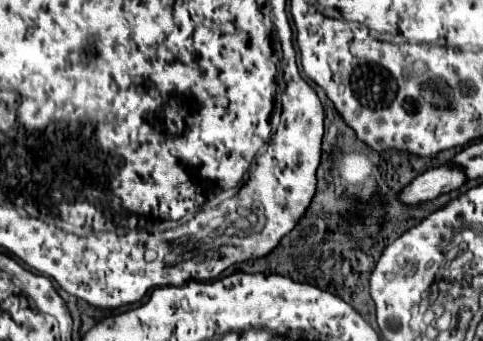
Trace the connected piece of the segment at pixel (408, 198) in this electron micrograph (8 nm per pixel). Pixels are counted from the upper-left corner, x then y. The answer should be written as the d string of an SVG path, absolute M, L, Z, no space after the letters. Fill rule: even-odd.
M445 164L439 168L431 168L417 176L403 192L401 202L405 204L419 204L425 200L433 200L441 194L447 194L451 190L461 188L467 182L467 176L463 168L455 164Z

